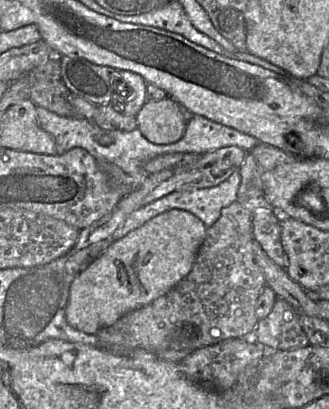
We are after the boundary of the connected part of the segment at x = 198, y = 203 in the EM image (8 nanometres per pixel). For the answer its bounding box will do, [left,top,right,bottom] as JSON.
[86,172,241,261]

